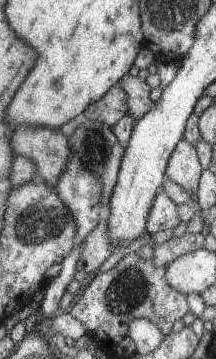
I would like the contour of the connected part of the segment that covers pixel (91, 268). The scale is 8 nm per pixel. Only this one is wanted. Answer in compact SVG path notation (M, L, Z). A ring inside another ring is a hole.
M100 220L91 234L85 238L78 270L84 270L93 275L111 254L111 242L109 242L109 236L107 236L107 221Z

